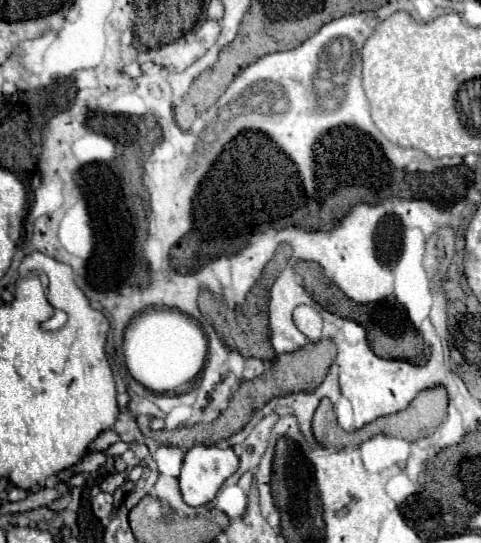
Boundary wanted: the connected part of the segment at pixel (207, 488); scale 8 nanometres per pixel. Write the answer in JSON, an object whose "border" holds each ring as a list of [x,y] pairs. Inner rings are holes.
{"border":[[[206,444],[192,446],[190,450],[186,450],[182,470],[180,470],[180,476],[178,476],[184,502],[188,506],[208,504],[216,496],[216,492],[224,484],[224,480],[230,478],[236,470],[238,470],[238,456],[234,454],[234,450],[230,446],[226,446],[226,448],[216,446],[216,444],[214,446],[206,446]]]}

